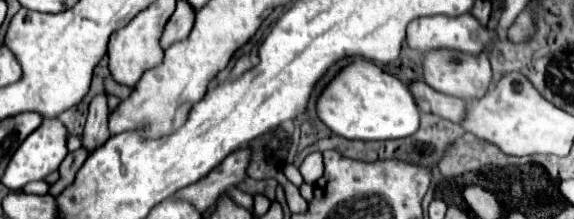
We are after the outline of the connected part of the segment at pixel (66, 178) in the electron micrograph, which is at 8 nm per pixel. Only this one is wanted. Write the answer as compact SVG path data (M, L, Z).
M84 146L78 148L76 152L70 152L70 154L64 158L64 162L60 164L60 180L58 180L56 184L52 184L50 194L56 194L56 196L58 196L64 188L68 188L68 186L74 182L76 172L80 170L80 166L84 164L86 158L88 158L88 152L84 150Z

